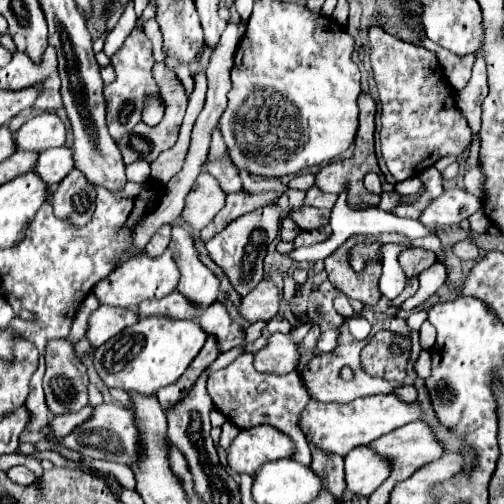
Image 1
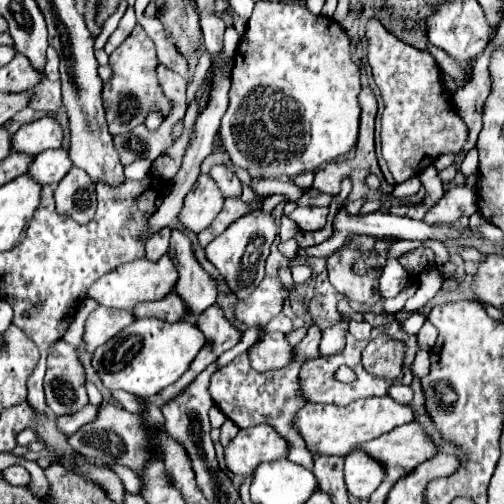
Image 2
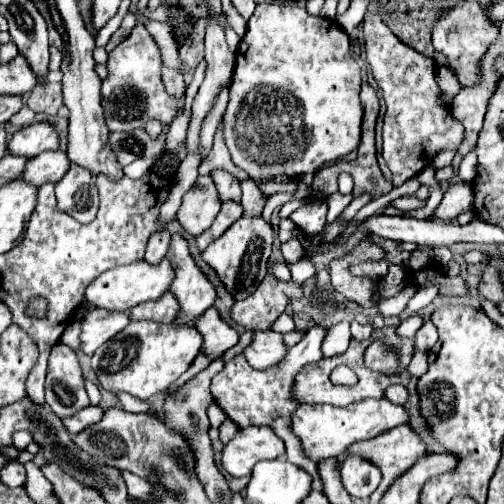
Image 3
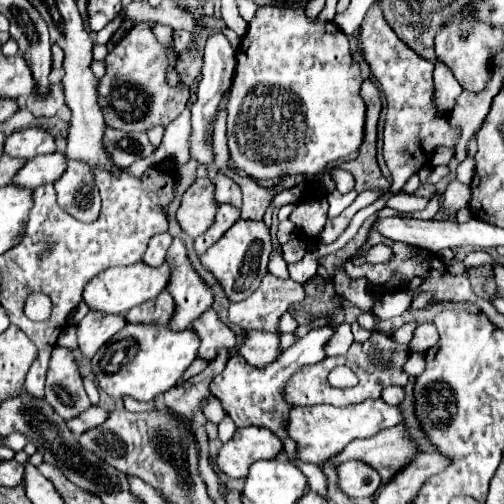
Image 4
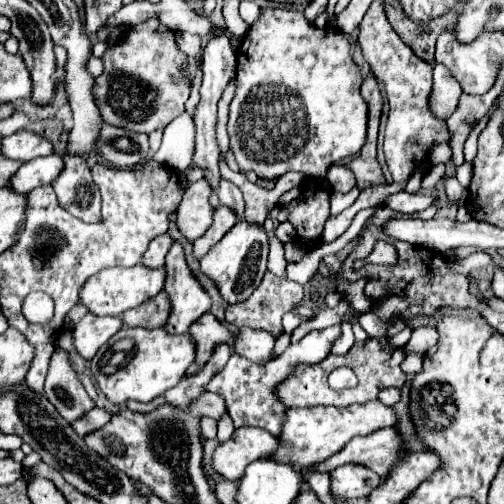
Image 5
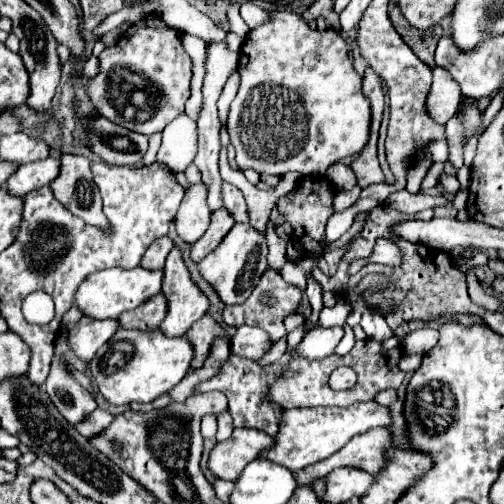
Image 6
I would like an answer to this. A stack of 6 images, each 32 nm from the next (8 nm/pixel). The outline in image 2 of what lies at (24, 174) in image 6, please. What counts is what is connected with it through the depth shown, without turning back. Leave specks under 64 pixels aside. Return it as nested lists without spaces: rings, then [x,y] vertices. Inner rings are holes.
[[[56,148],[36,156],[36,160],[30,164],[28,174],[40,184],[56,186],[70,172],[70,168],[72,168],[72,160],[68,160],[68,150]]]

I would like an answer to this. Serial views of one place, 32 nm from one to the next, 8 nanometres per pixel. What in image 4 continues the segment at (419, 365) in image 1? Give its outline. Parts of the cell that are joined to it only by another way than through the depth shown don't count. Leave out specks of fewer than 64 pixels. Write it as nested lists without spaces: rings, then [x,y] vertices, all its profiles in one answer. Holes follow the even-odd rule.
[[[412,352],[410,354],[410,360],[406,362],[404,370],[410,374],[410,376],[420,376],[424,370],[426,370],[426,358],[422,352]]]

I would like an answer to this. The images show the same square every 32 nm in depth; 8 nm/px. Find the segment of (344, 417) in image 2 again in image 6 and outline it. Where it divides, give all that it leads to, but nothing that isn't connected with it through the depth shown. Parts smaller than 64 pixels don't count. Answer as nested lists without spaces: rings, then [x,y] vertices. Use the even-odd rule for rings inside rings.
[[[370,400],[352,404],[348,408],[292,408],[284,410],[284,420],[280,422],[280,432],[276,434],[276,446],[262,454],[262,458],[274,460],[276,464],[282,464],[286,468],[292,468],[294,472],[300,468],[306,468],[310,464],[316,464],[320,460],[326,460],[334,452],[338,452],[352,436],[364,434],[372,428],[390,426],[392,414],[386,406]]]

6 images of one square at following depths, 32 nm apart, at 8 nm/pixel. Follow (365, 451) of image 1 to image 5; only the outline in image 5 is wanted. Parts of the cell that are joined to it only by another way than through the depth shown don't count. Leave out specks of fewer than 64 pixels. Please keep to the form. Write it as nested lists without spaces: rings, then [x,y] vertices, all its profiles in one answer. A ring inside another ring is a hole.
[[[344,464],[332,472],[330,480],[330,492],[342,498],[366,498],[372,488],[380,484],[376,472],[370,468],[364,468],[360,464]]]

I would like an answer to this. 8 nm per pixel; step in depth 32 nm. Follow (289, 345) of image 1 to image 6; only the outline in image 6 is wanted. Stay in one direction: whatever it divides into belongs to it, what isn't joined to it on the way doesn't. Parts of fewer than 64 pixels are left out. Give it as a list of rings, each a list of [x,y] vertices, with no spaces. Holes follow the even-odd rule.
[[[240,326],[238,332],[230,340],[232,354],[244,356],[244,358],[250,358],[256,362],[262,360],[270,348],[272,348],[270,336],[264,330],[252,328],[252,326]]]

